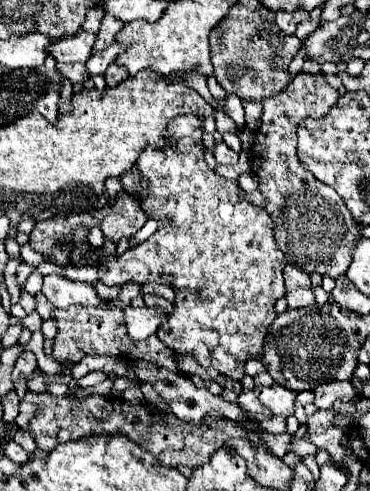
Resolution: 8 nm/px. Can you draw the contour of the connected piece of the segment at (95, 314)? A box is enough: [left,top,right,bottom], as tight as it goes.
[54,307,178,371]

